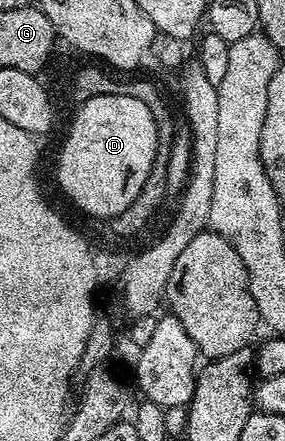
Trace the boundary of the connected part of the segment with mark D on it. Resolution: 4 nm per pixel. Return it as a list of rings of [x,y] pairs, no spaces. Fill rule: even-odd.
[[[94,95],[75,106],[72,126],[56,161],[60,189],[92,217],[117,217],[146,185],[158,147],[158,131],[150,107],[134,95]]]

